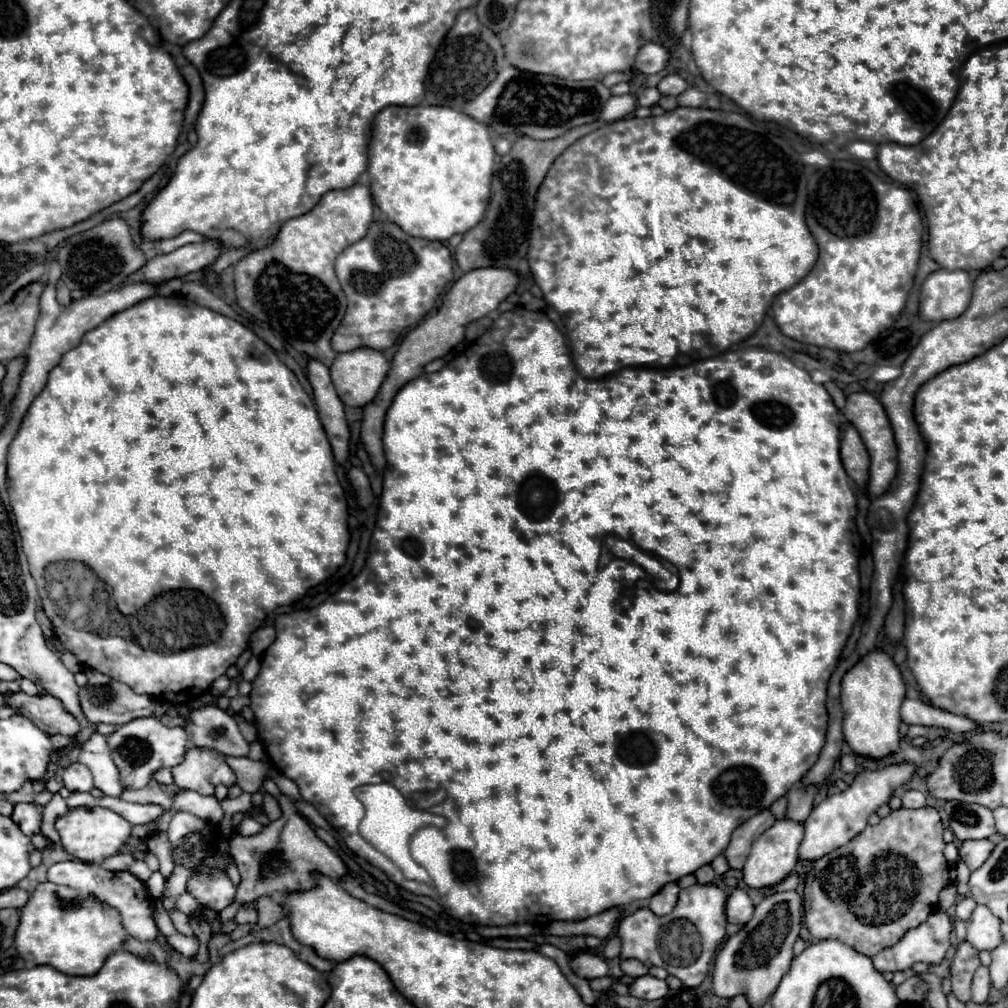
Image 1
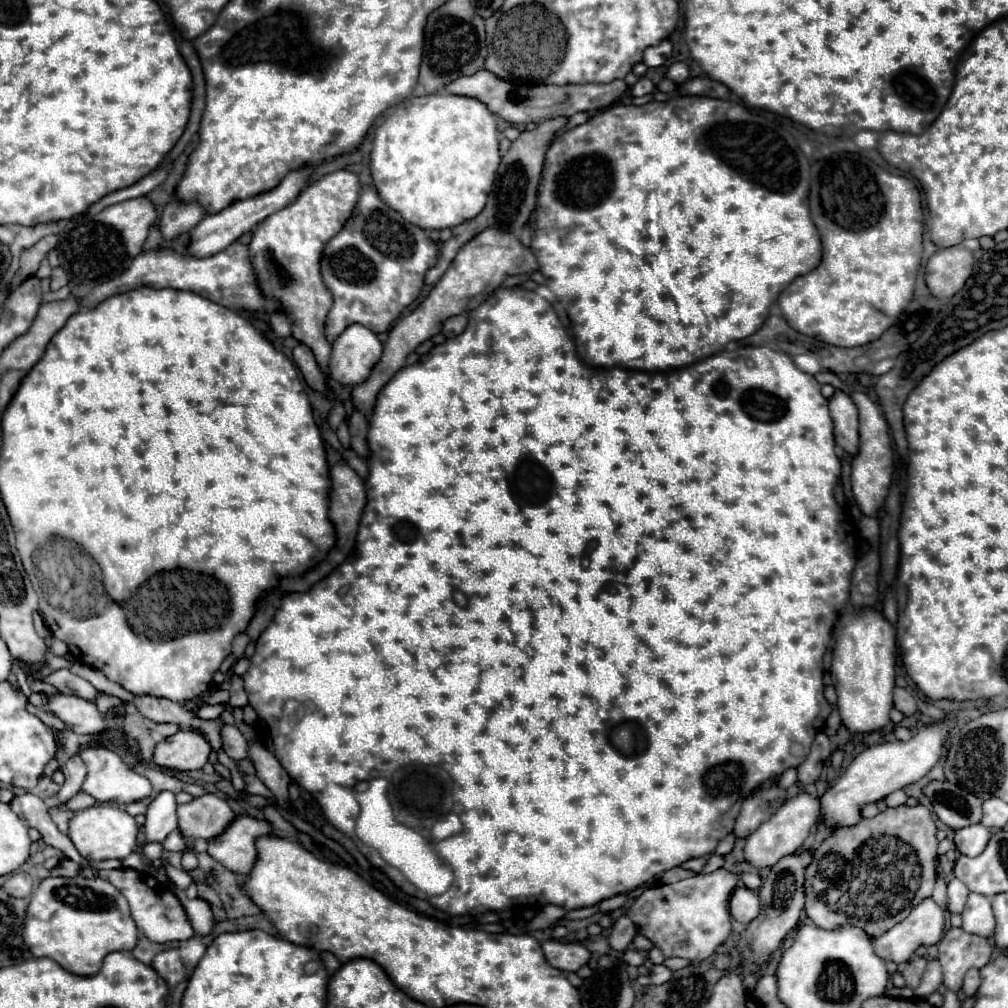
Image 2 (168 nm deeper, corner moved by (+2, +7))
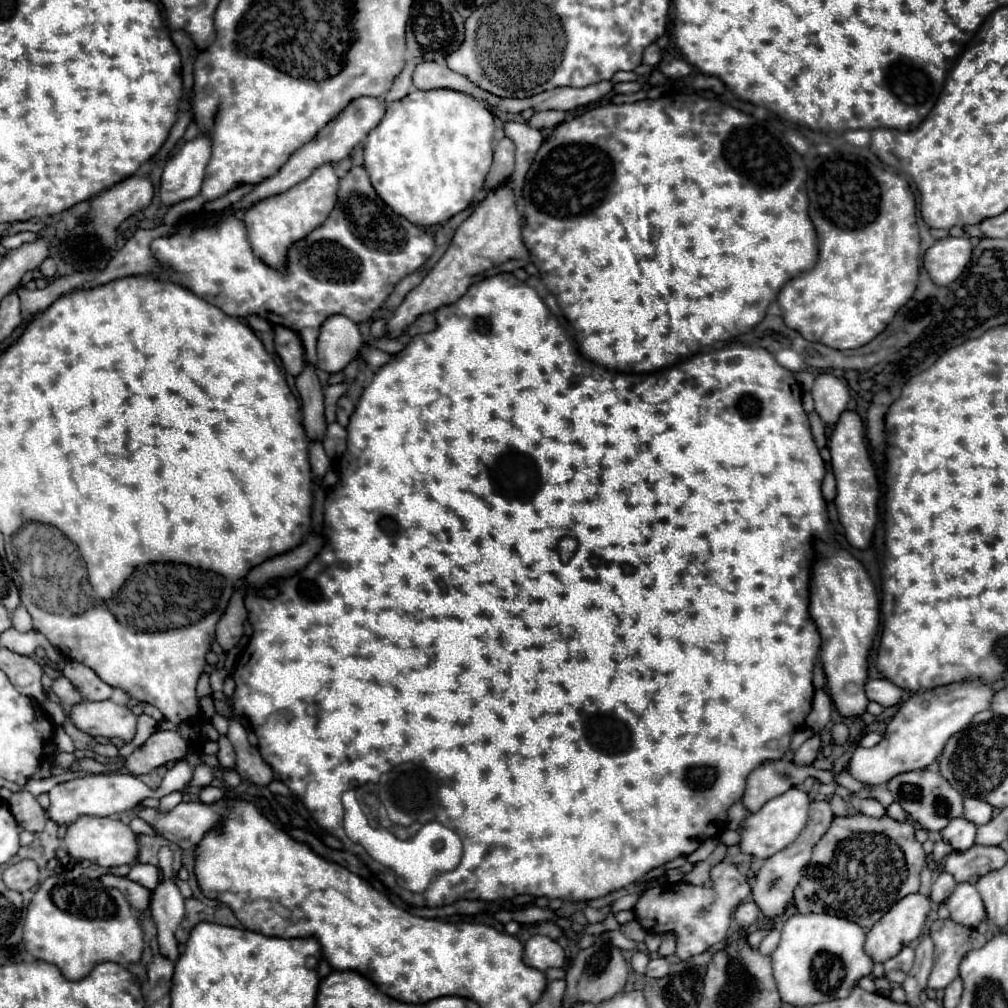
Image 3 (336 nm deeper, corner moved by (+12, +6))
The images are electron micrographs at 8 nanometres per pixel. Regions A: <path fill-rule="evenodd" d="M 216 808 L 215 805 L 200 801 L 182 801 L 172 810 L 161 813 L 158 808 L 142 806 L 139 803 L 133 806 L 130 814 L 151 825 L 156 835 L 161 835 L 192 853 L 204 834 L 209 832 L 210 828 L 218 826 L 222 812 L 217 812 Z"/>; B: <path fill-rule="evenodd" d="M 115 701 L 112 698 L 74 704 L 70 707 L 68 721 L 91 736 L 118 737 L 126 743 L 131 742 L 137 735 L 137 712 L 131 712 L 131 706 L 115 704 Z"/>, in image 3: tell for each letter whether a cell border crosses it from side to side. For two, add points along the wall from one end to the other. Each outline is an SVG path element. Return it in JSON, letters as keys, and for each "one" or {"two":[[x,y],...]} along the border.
{"A":"one","B":"one"}

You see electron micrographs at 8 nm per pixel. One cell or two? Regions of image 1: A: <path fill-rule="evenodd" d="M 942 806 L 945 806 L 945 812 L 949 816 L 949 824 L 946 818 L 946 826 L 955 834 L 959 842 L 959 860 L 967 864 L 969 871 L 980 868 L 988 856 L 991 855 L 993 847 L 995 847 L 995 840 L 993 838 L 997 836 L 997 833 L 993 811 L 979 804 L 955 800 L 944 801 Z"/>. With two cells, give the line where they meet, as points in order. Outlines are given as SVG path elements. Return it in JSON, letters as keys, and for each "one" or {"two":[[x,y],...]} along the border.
{"A":{"two":[[992,838],[964,839],[959,843]]}}

